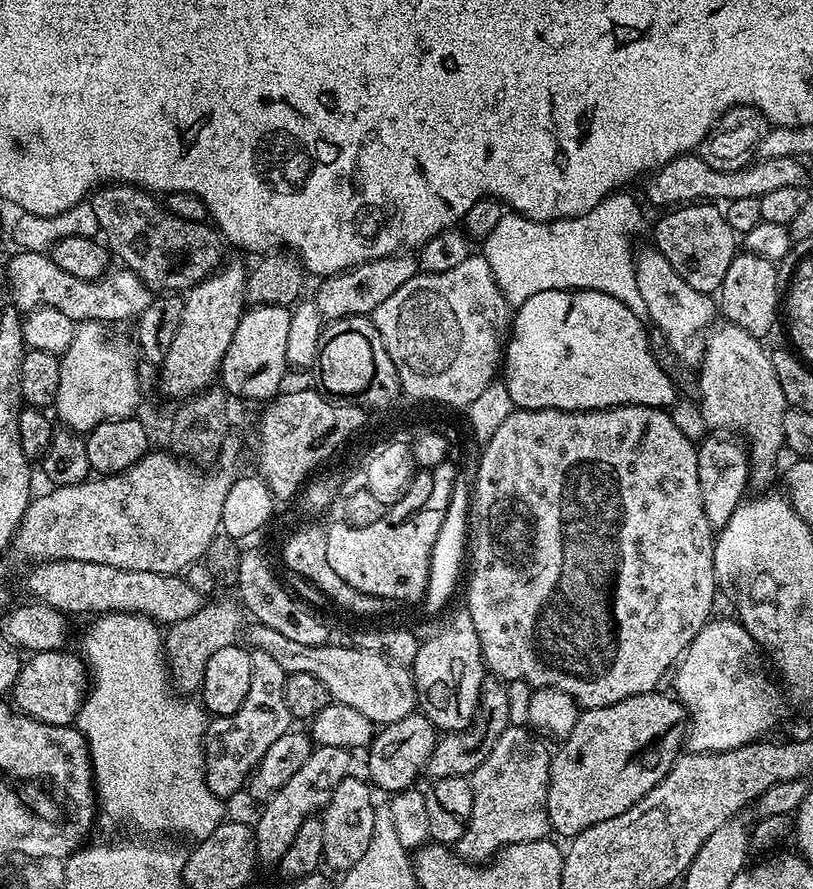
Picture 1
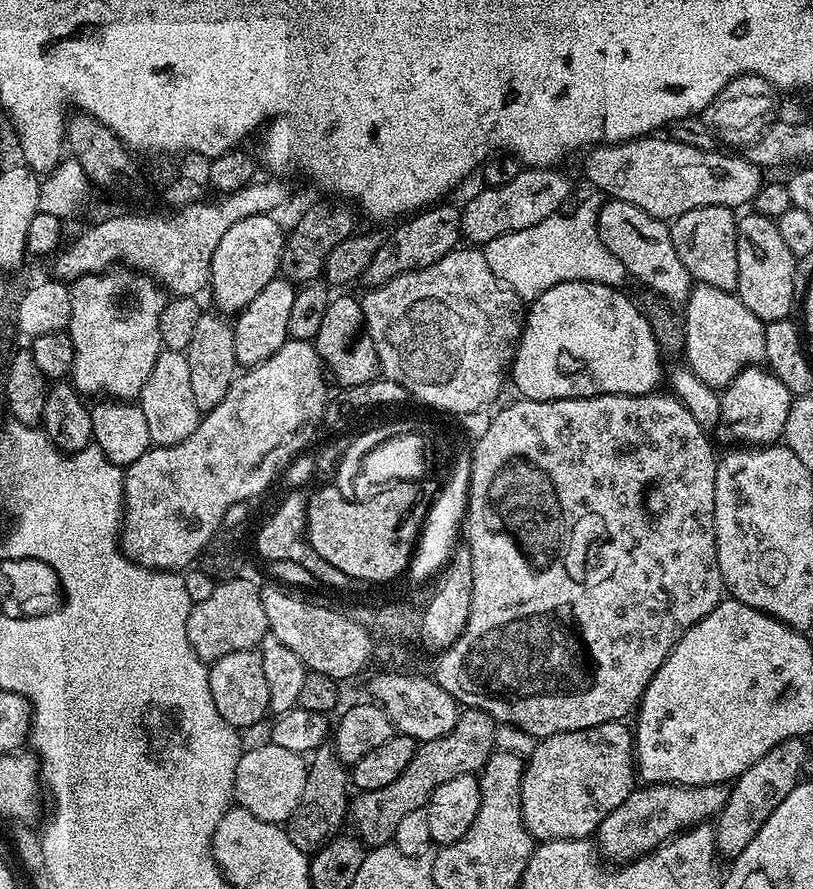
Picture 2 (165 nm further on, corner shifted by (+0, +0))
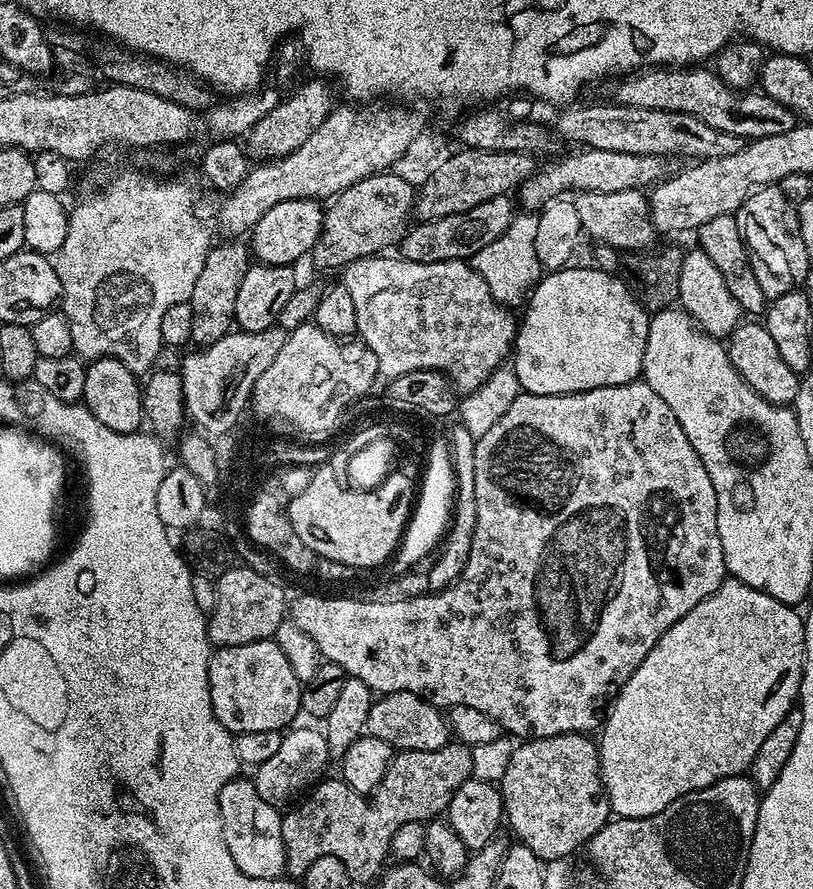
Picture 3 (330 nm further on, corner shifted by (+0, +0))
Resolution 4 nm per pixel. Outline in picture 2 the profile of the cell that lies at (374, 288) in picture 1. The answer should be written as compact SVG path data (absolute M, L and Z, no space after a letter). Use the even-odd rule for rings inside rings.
M441 202L427 210L409 215L407 219L397 223L393 228L396 229L385 235L383 246L378 250L378 254L374 254L374 258L370 258L370 264L364 271L362 280L363 283L368 283L369 289L377 288L379 284L390 282L407 272L417 272L434 266L434 262L456 251L462 240L460 208L456 206L451 208L448 202Z

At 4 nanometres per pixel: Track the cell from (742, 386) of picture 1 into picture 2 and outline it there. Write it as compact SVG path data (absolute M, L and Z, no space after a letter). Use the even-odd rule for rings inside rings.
M696 284L682 308L684 321L683 359L686 367L706 386L717 390L728 387L739 372L749 366L764 364L766 354L765 321L758 319L735 294L714 286Z

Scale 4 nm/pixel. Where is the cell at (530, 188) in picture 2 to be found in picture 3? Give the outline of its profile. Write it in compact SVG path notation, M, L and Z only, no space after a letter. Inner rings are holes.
M585 147L578 151L577 156L561 155L553 162L547 163L545 170L537 170L530 178L526 178L520 184L518 195L520 195L521 209L540 210L552 200L563 197L572 191L572 194L582 192L601 192L610 194L614 190L641 190L651 189L669 175L670 164L667 156L635 156L630 153L611 152Z

